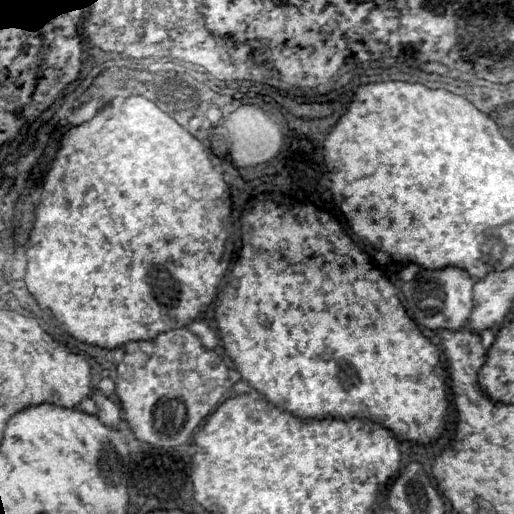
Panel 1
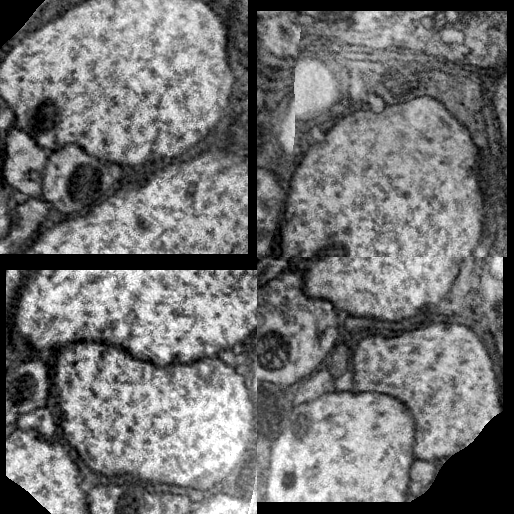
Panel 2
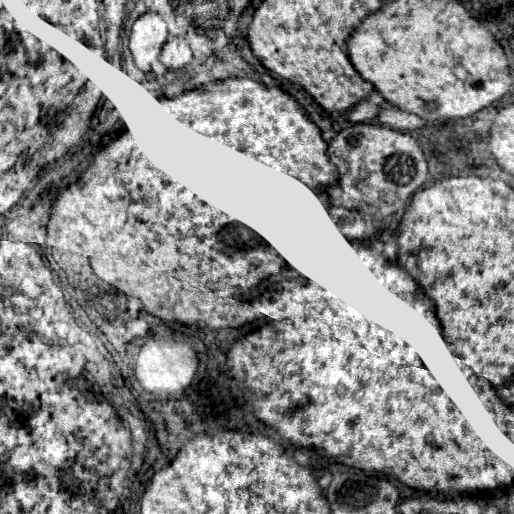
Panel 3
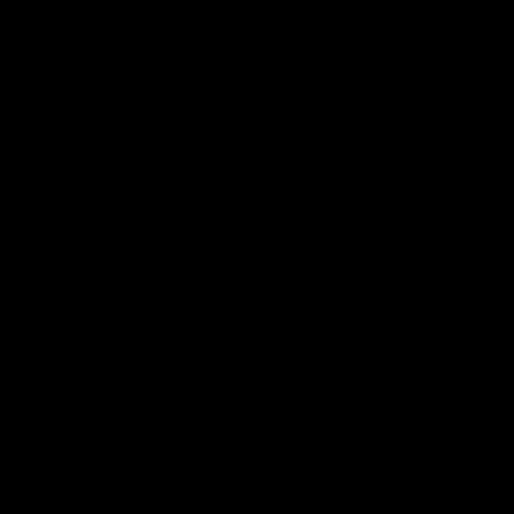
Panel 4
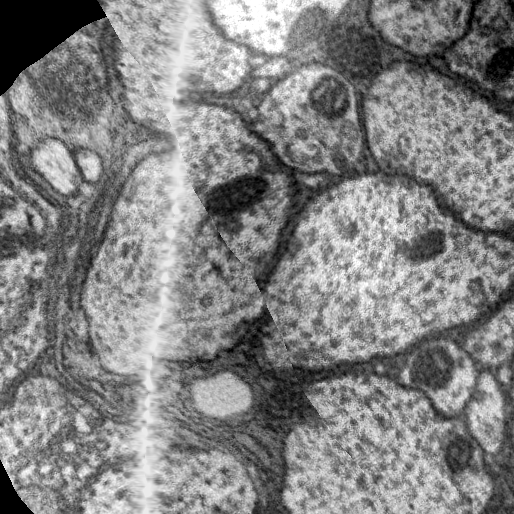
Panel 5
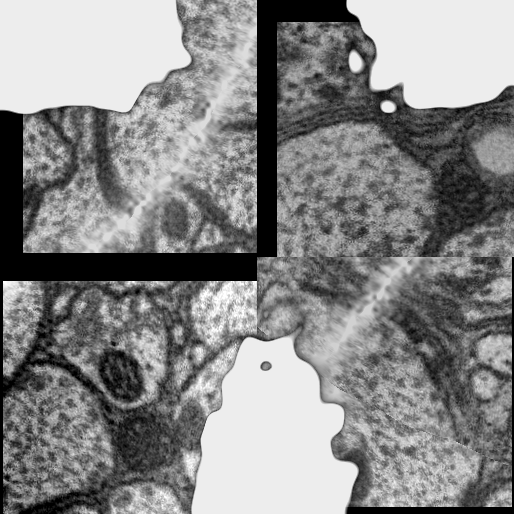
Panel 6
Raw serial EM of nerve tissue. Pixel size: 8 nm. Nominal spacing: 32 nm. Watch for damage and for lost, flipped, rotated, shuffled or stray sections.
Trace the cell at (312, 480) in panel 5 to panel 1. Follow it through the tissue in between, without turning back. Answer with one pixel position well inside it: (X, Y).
(423, 174)

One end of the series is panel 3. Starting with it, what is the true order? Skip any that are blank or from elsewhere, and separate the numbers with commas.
3, 2, 6, 1, 5

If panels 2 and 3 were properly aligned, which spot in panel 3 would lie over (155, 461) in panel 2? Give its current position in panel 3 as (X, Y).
(513, 242)

